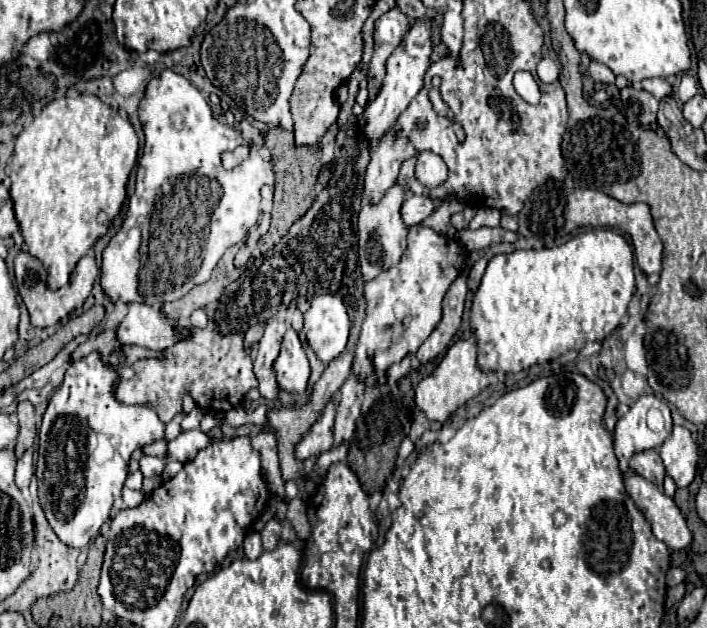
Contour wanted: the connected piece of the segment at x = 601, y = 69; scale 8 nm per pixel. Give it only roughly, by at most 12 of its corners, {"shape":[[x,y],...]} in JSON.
{"shape":[[590,62],[594,82],[614,84],[616,74],[606,64]]}

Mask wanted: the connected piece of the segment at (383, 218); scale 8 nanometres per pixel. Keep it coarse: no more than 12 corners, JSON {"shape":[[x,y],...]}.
{"shape":[[396,182],[358,214],[364,280],[396,264],[408,226]]}

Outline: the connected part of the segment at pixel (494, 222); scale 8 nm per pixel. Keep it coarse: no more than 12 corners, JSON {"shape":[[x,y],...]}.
{"shape":[[480,208],[468,228],[500,226],[496,208]]}

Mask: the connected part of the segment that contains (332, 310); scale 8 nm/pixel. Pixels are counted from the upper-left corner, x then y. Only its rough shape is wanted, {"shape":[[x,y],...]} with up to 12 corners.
{"shape":[[316,296],[304,314],[308,346],[322,362],[346,348],[342,296]]}

